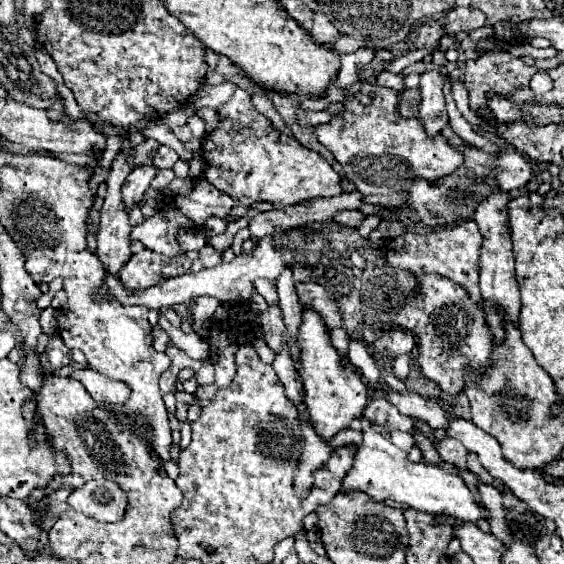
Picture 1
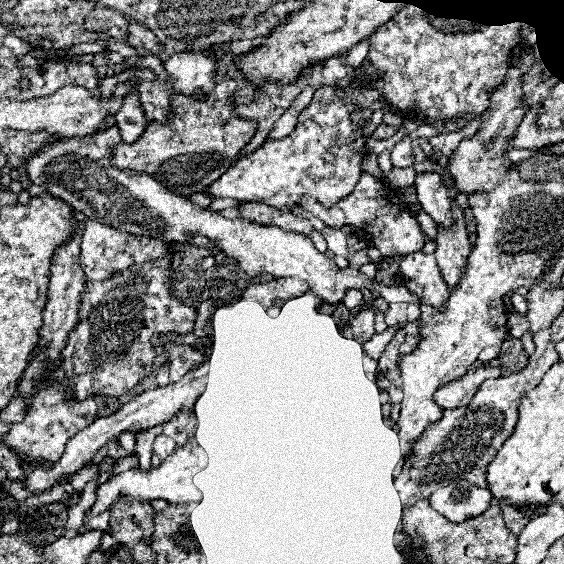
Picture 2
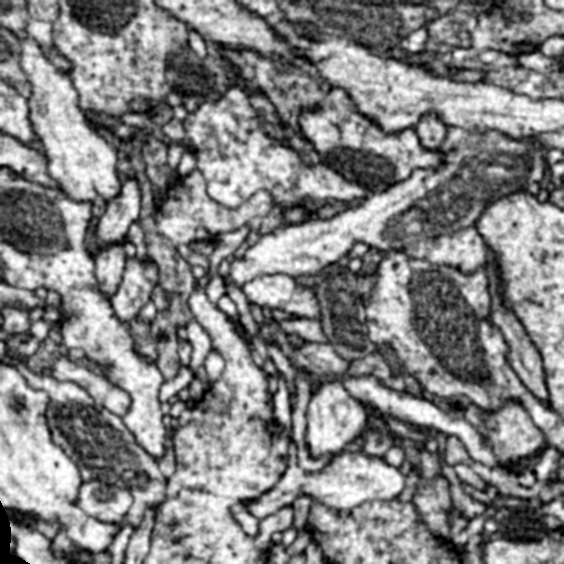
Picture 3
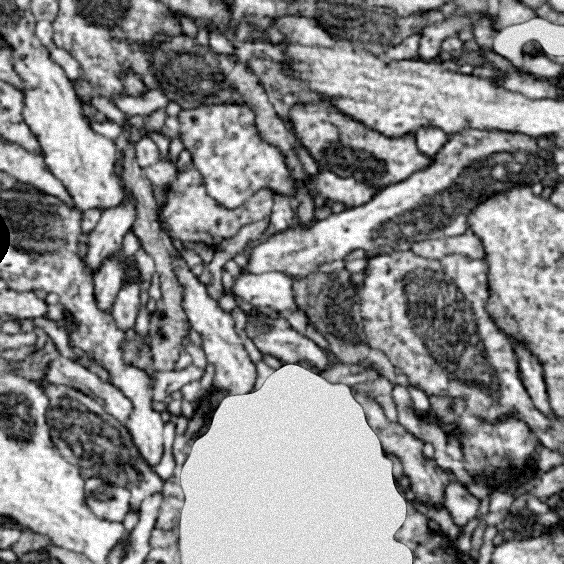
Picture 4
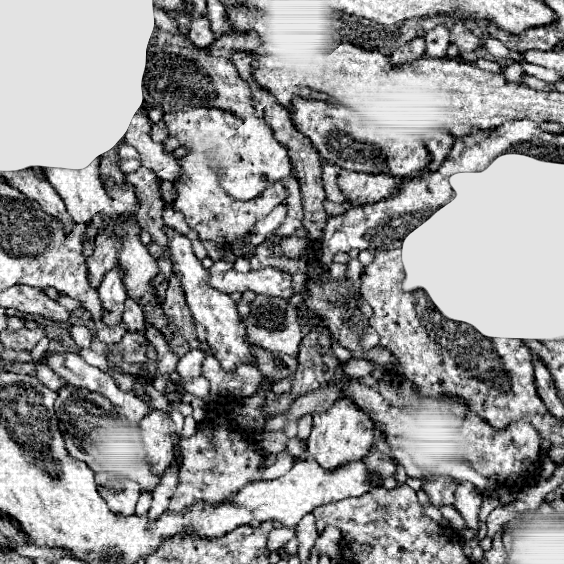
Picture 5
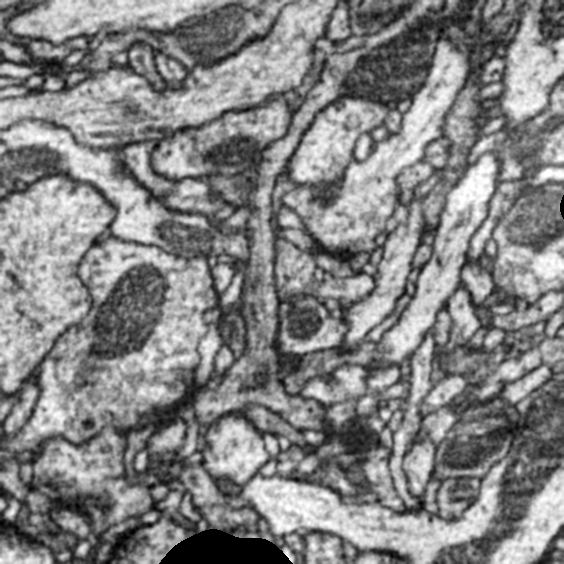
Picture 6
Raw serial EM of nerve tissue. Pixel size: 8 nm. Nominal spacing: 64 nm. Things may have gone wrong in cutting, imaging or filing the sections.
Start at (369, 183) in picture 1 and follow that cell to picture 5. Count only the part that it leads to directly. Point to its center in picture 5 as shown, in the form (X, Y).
(347, 141)

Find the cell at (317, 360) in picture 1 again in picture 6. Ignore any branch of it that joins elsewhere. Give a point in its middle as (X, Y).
(233, 452)

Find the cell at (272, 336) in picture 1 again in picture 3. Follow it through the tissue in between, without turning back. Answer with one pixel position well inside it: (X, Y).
(278, 357)

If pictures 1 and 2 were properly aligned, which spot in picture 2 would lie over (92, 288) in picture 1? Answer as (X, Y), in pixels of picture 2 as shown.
(471, 288)

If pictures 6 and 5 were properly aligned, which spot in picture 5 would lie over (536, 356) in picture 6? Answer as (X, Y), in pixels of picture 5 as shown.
(37, 350)

